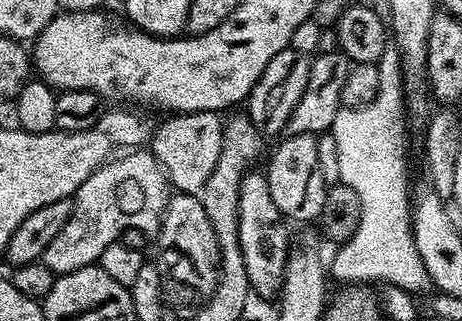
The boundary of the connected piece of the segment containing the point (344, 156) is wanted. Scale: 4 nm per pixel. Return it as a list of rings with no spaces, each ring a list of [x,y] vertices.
[[[390,44],[384,50],[384,55],[378,63],[380,67],[380,87],[378,88],[378,96],[374,100],[370,100],[370,104],[362,104],[361,106],[345,106],[341,108],[334,116],[334,124],[331,128],[331,134],[337,140],[337,152],[339,161],[339,171],[341,172],[340,182],[345,186],[354,188],[354,192],[358,192],[358,201],[362,203],[362,220],[358,220],[358,232],[354,232],[354,236],[350,236],[350,240],[339,243],[336,254],[336,267],[331,267],[330,274],[337,278],[338,281],[344,282],[340,284],[373,284],[372,282],[382,282],[381,284],[391,284],[400,289],[409,292],[417,292],[416,290],[433,289],[432,277],[426,272],[426,268],[420,264],[420,257],[416,254],[416,242],[412,239],[412,206],[410,198],[408,202],[408,186],[404,183],[404,142],[400,139],[400,110],[402,114],[402,103],[405,101],[404,93],[404,75],[400,65],[400,51],[395,45]]]

